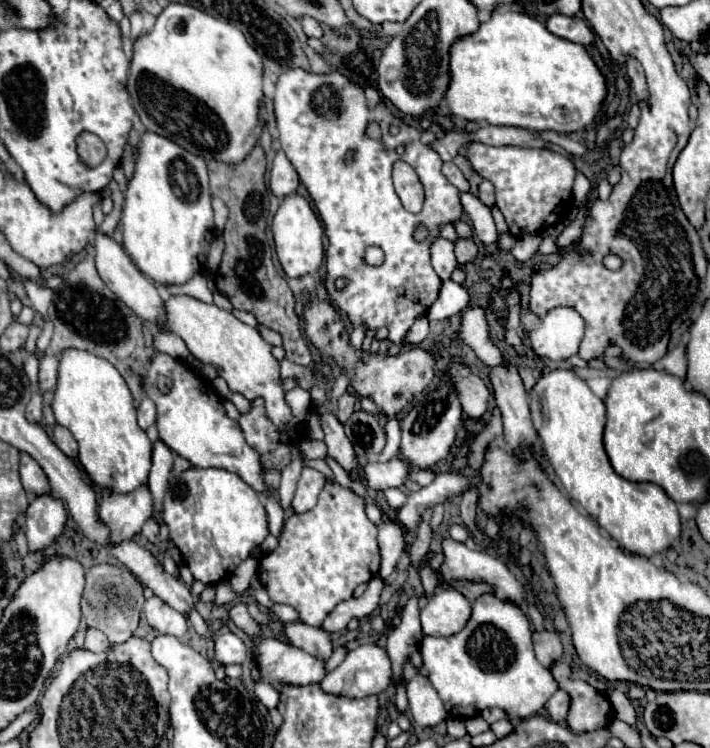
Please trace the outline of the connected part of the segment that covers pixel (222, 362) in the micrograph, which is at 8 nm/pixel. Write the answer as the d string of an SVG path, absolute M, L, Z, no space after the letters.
M173 295L163 303L167 315L167 327L171 333L179 335L195 359L217 367L217 373L227 381L229 389L245 395L249 401L255 397L265 399L267 417L283 427L291 419L291 409L283 399L283 389L279 385L279 363L271 355L271 345L263 341L255 327L241 323L233 313L219 309L215 303L203 303L189 295Z

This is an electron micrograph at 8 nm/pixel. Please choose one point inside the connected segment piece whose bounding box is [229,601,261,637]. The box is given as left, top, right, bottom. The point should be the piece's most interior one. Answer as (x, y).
(239, 615)

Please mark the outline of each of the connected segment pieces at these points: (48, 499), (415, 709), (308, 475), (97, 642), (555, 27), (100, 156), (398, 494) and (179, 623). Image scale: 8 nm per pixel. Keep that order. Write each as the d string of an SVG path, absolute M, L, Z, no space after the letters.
M37 495L25 511L25 533L29 549L49 547L63 531L67 521L63 503L53 495Z
M407 659L403 665L403 683L407 689L409 699L409 711L415 723L423 727L433 727L441 721L445 721L447 711L443 709L443 703L437 695L437 691L431 687L431 681L419 673L419 669Z
M305 467L301 471L299 483L297 483L297 491L295 491L295 497L293 497L293 509L295 509L295 513L305 513L311 507L315 507L317 495L323 489L323 485L325 485L323 473L319 473L317 469Z
M87 627L87 633L85 633L85 649L89 651L95 651L95 653L103 653L107 647L109 647L109 639L103 635L103 631L95 629L95 627Z
M551 15L547 19L547 29L551 33L555 33L557 37L567 39L567 41L573 41L573 43L579 43L579 45L583 45L587 49L591 49L593 47L593 41L595 41L593 31L587 27L585 19L581 19L581 17Z
M81 133L77 137L77 153L79 153L79 159L87 167L97 167L105 159L107 149L105 149L105 143L97 135Z
M387 489L383 495L385 495L389 505L405 505L407 503L407 495L399 489Z
M151 597L143 607L147 623L157 631L173 637L183 637L187 633L187 617L177 613L173 607L163 603L159 597Z

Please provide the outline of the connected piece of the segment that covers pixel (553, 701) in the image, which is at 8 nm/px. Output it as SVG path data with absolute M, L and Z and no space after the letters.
M559 689L549 701L547 701L547 711L549 717L555 719L557 723L565 723L567 715L569 715L569 705L571 705L571 697L567 691Z

